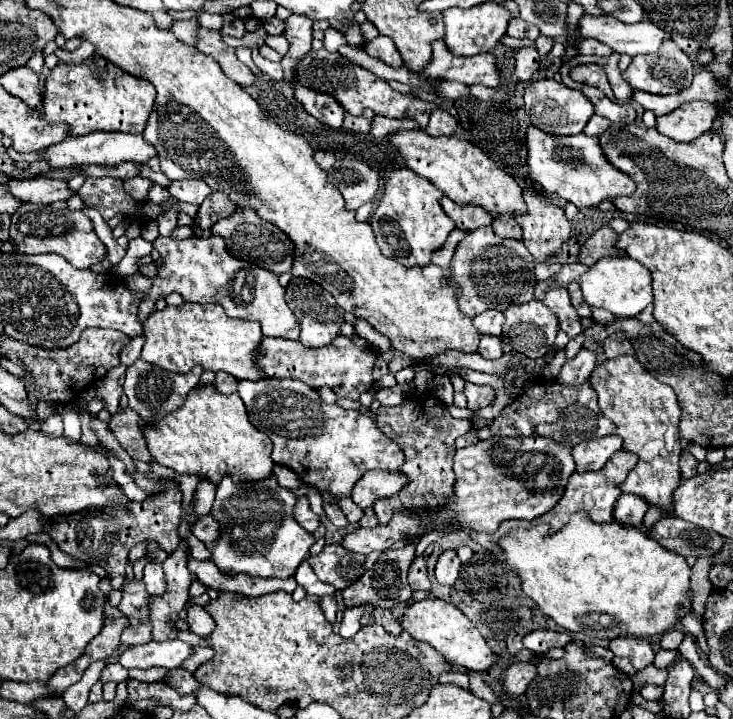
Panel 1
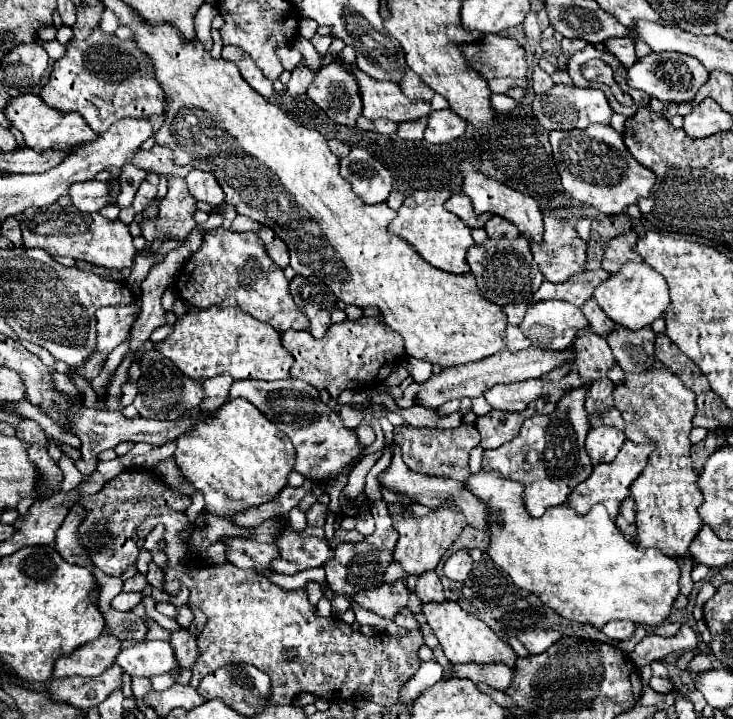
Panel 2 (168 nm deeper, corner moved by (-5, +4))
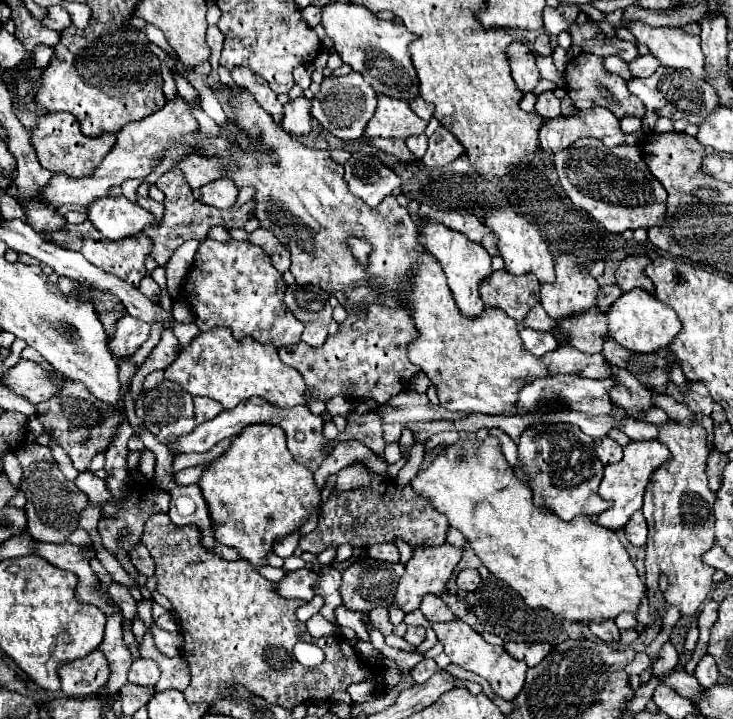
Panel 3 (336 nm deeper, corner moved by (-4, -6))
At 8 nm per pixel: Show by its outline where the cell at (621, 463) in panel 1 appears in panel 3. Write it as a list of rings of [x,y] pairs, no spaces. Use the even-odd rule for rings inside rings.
[[[630,441],[626,447],[624,447],[624,459],[620,463],[614,463],[614,465],[608,465],[604,469],[604,479],[600,483],[600,497],[612,501],[612,507],[604,513],[598,515],[598,523],[602,527],[608,527],[608,529],[622,529],[630,517],[642,509],[642,497],[644,497],[644,489],[652,477],[652,473],[664,465],[666,461],[670,459],[670,451],[664,443],[658,443],[658,441],[646,441],[646,443],[636,443],[636,441]]]

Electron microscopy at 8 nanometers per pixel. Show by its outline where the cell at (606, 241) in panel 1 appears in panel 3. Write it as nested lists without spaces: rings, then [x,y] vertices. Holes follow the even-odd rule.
[[[634,255],[626,257],[622,265],[616,271],[616,281],[622,291],[632,291],[632,289],[644,289],[648,293],[654,293],[654,283],[646,277],[646,267],[650,265],[650,257],[646,255]]]

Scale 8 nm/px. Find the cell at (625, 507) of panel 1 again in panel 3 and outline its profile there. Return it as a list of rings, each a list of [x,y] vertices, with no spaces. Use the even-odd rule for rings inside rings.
[[[636,511],[632,515],[632,519],[628,521],[628,525],[624,527],[624,533],[626,533],[626,539],[632,543],[632,545],[646,545],[646,535],[648,535],[648,527],[646,527],[646,519],[642,515],[642,511]]]

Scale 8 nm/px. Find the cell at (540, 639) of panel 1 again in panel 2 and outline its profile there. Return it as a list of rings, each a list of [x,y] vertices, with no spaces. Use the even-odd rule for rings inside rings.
[[[535,629],[535,631],[525,631],[525,633],[519,633],[517,639],[533,653],[543,653],[549,649],[551,643],[559,641],[561,633],[559,631],[543,631],[543,629]]]

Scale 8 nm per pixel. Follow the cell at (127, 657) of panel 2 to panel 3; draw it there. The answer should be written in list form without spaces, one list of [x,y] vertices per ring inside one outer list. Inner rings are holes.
[[[134,659],[134,663],[130,665],[128,671],[128,681],[134,685],[142,685],[142,687],[154,687],[160,679],[160,669],[156,665],[156,661],[152,659]]]

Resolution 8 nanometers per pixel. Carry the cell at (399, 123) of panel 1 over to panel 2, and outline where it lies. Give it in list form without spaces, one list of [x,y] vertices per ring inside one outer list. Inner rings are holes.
[[[421,117],[419,121],[407,121],[403,125],[397,125],[395,135],[401,139],[423,139],[423,131],[427,127],[427,117]]]

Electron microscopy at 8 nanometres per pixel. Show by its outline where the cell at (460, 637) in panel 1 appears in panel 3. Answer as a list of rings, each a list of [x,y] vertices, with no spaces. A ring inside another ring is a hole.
[[[460,619],[450,621],[450,623],[434,623],[432,629],[436,631],[438,641],[444,645],[444,653],[450,657],[450,661],[460,665],[462,669],[472,671],[472,673],[484,677],[486,681],[490,681],[490,685],[498,697],[502,697],[504,701],[512,701],[514,695],[518,695],[518,691],[522,691],[528,667],[526,667],[526,663],[510,657],[504,651],[504,647],[496,647],[496,645],[486,643],[470,625],[466,625]]]

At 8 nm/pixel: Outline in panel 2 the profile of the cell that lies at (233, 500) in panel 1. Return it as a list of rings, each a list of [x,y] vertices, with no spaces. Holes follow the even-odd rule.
[[[279,513],[277,519],[281,521],[281,531],[275,537],[279,557],[271,561],[271,569],[283,575],[295,575],[309,567],[321,567],[327,559],[333,557],[333,549],[327,545],[327,541],[317,537],[303,537],[303,531],[295,531],[287,513]]]

